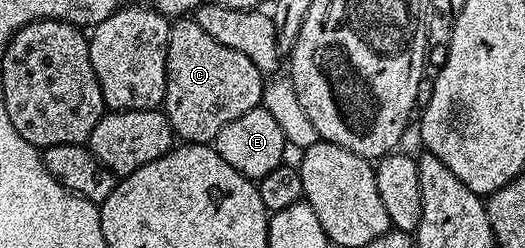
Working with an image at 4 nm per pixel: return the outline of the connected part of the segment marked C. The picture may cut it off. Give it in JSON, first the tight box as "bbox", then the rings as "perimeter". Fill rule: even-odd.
{"bbox":[164,19,264,145],"perimeter":[[[178,19],[170,26],[166,56],[166,100],[164,112],[174,128],[175,138],[192,145],[208,145],[224,123],[240,119],[262,104],[264,75],[240,51],[216,43],[192,19]]]}

